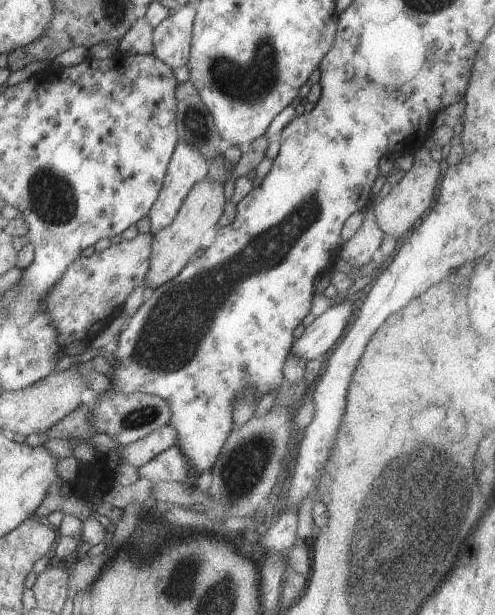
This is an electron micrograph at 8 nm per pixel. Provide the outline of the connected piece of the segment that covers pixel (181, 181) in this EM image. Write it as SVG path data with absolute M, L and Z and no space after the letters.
M182 138L176 143L172 156L168 163L168 170L165 174L164 184L159 192L157 201L149 210L148 218L150 221L150 233L154 234L157 230L169 225L170 221L177 215L185 196L189 190L202 179L208 176L208 159L192 143Z

